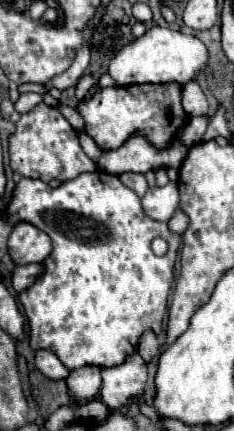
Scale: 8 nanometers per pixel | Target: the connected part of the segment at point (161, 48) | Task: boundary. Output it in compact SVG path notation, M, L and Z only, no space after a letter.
M150 27L140 39L122 47L116 53L116 57L110 61L108 73L122 87L134 85L134 83L186 85L188 81L198 79L198 75L208 67L208 59L210 59L210 53L196 35L174 31L170 27Z

